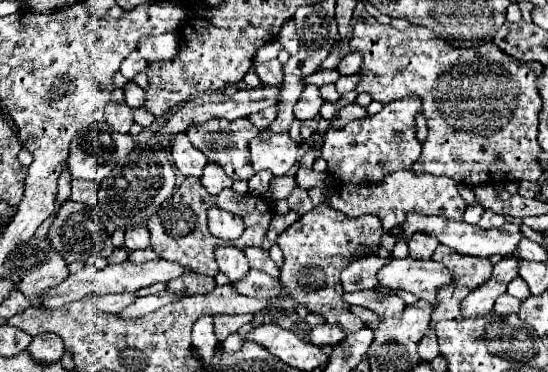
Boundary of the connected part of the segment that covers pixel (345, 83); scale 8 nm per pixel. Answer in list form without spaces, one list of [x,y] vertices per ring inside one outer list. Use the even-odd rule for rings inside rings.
[[[353,74],[353,76],[341,76],[337,82],[335,82],[335,88],[337,88],[337,92],[341,94],[341,98],[347,94],[347,92],[351,92],[351,90],[355,90],[355,86],[359,84],[359,74]]]

